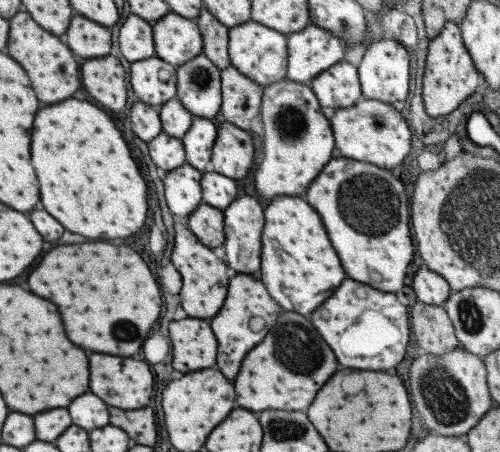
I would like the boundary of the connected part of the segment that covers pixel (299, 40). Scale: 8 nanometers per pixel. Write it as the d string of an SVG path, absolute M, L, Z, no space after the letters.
M309 22L304 29L286 36L288 80L311 82L323 70L342 61L349 45L331 32Z

